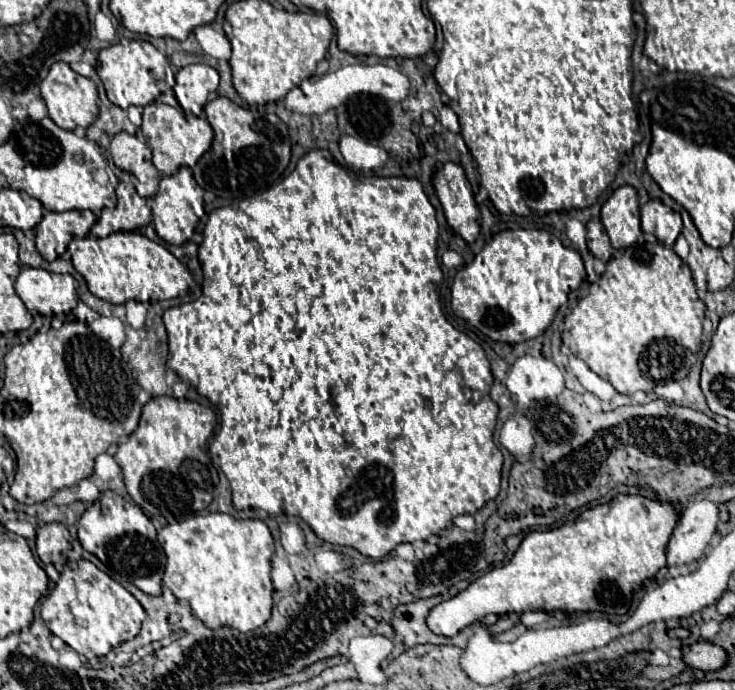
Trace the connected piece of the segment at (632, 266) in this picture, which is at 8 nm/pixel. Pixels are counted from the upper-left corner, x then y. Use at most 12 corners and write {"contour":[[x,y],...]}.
{"contour":[[636,243],[564,319],[562,341],[618,393],[700,351],[690,267]]}

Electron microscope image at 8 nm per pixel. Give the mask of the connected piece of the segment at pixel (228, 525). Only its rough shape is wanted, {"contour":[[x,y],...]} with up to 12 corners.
{"contour":[[266,523],[162,527],[162,583],[208,629],[270,619]]}

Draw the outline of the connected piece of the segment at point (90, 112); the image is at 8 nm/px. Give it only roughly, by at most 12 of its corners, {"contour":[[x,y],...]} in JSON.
{"contour":[[58,61],[40,85],[62,129],[98,117],[96,83]]}

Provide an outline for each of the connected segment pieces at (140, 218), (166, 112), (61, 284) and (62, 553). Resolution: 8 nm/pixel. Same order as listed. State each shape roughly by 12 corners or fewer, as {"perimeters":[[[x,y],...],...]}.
{"perimeters":[[[120,183],[90,234],[140,231],[152,212],[132,183]],[[162,95],[142,111],[154,167],[194,167],[214,132]],[[24,267],[14,289],[48,317],[78,303],[72,275]],[[62,523],[36,531],[43,563],[64,563],[70,533]]]}

